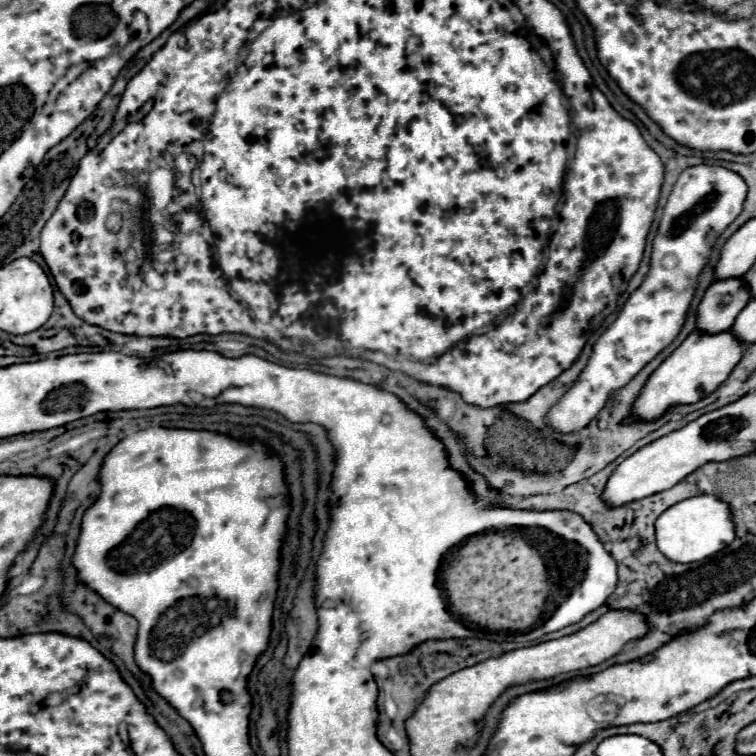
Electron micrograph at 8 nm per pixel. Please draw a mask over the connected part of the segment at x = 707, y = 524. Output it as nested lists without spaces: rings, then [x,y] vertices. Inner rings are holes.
[[[696,495],[668,507],[656,519],[656,545],[664,557],[674,563],[694,563],[702,561],[734,541],[734,523],[730,507],[716,499],[714,495]]]

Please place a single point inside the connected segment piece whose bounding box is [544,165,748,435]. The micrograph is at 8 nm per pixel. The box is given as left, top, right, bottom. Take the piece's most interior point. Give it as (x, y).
(706, 198)

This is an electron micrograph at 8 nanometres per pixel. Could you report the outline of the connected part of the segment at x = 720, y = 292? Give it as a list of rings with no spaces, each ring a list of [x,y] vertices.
[[[742,279],[712,283],[696,309],[696,329],[710,335],[728,331],[748,301],[750,293]]]

